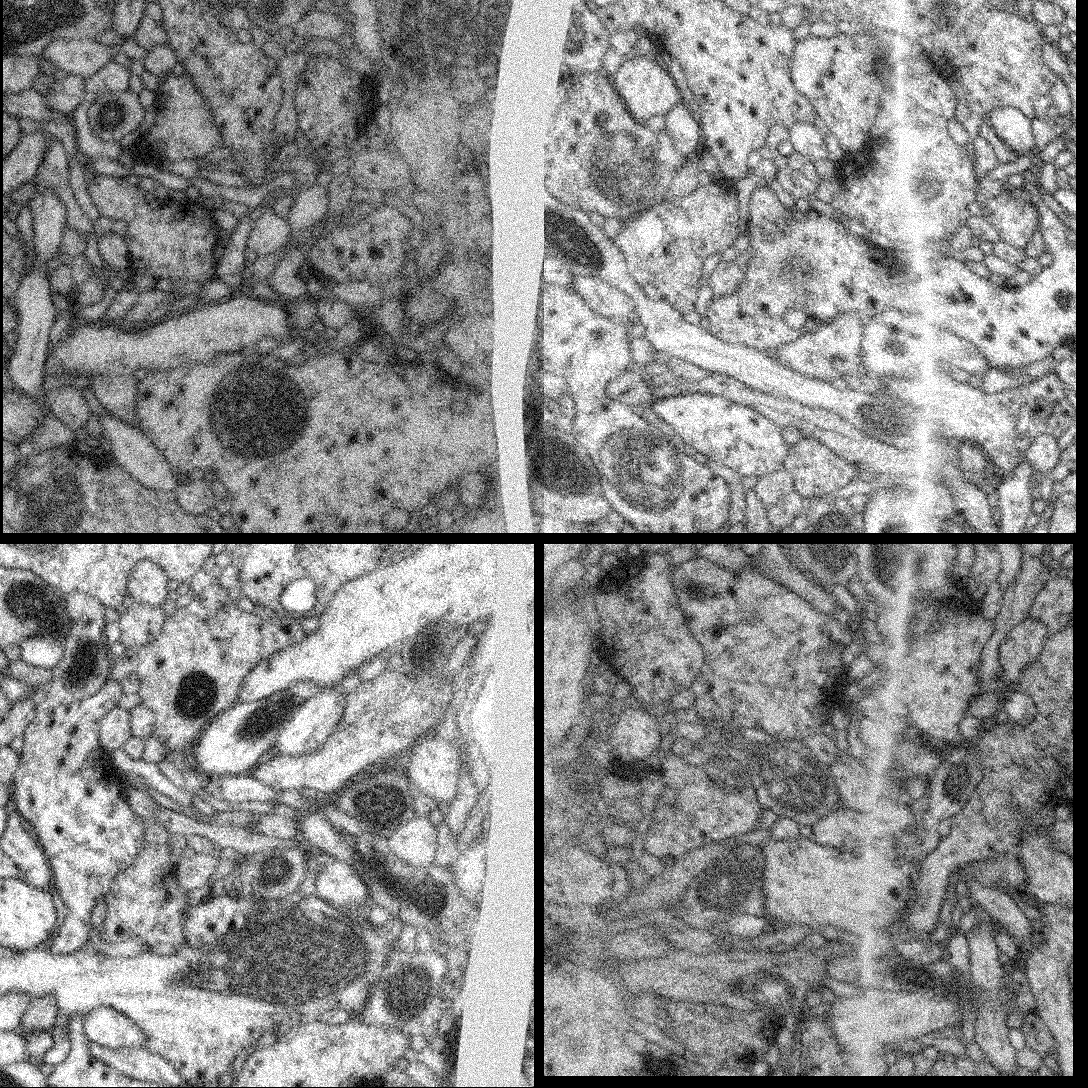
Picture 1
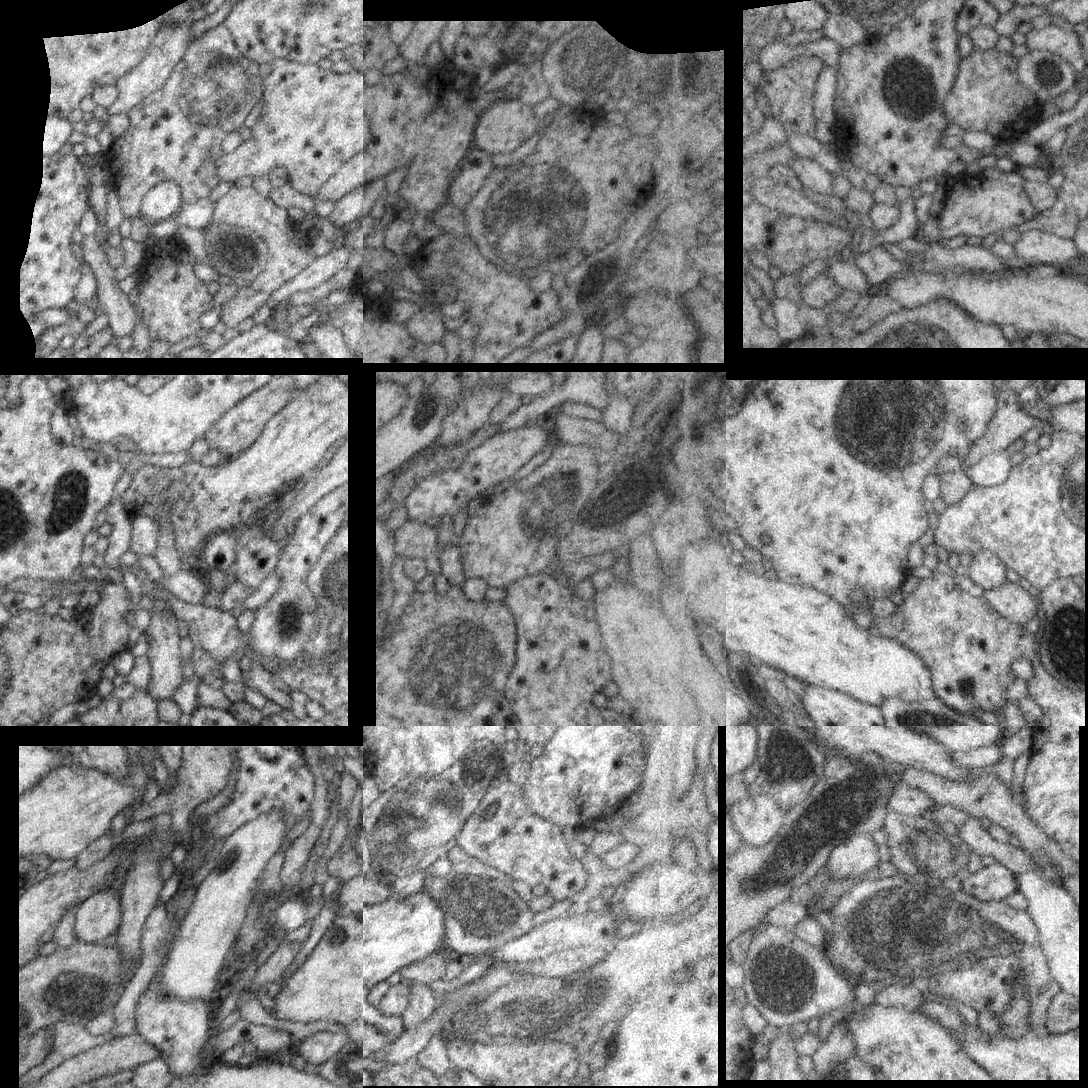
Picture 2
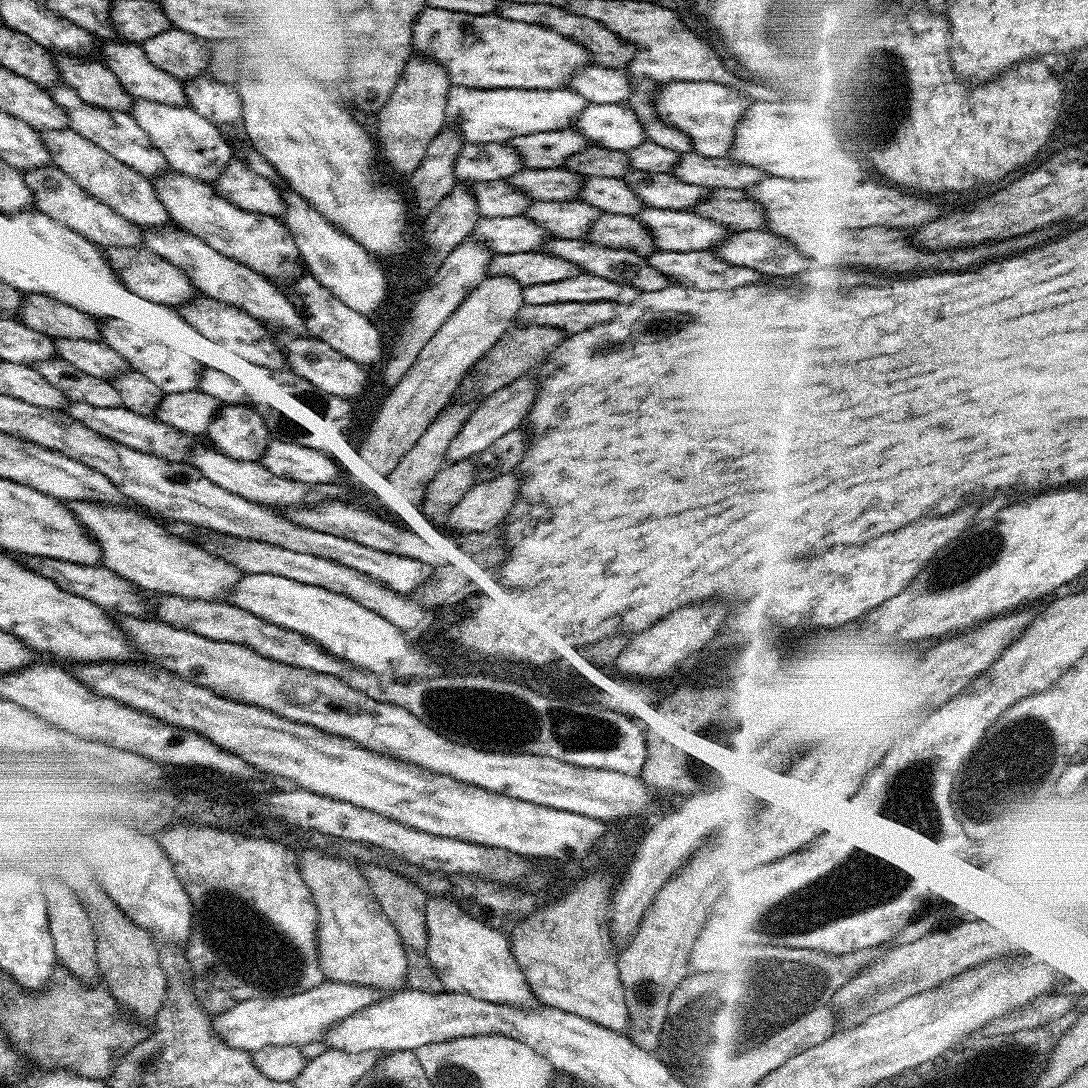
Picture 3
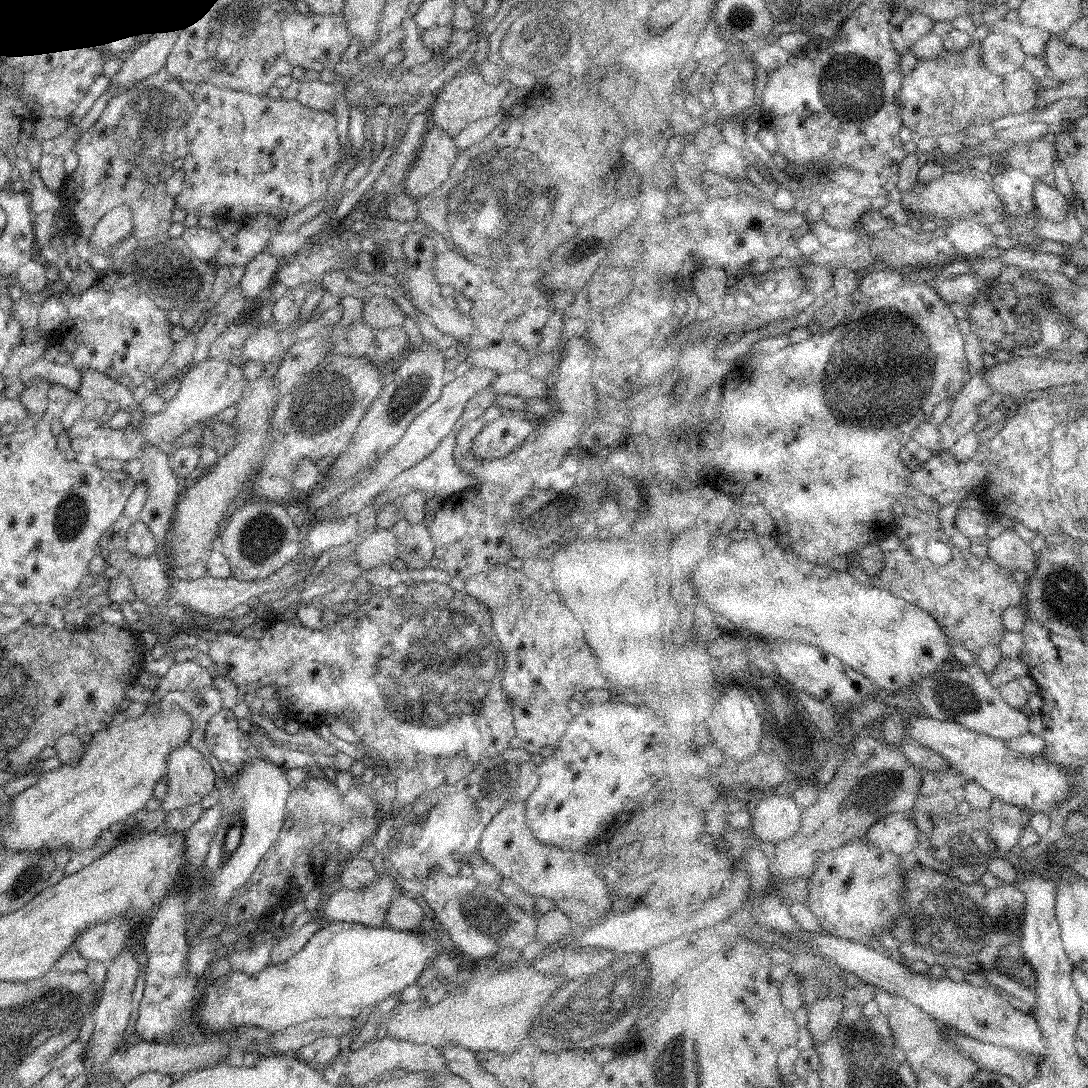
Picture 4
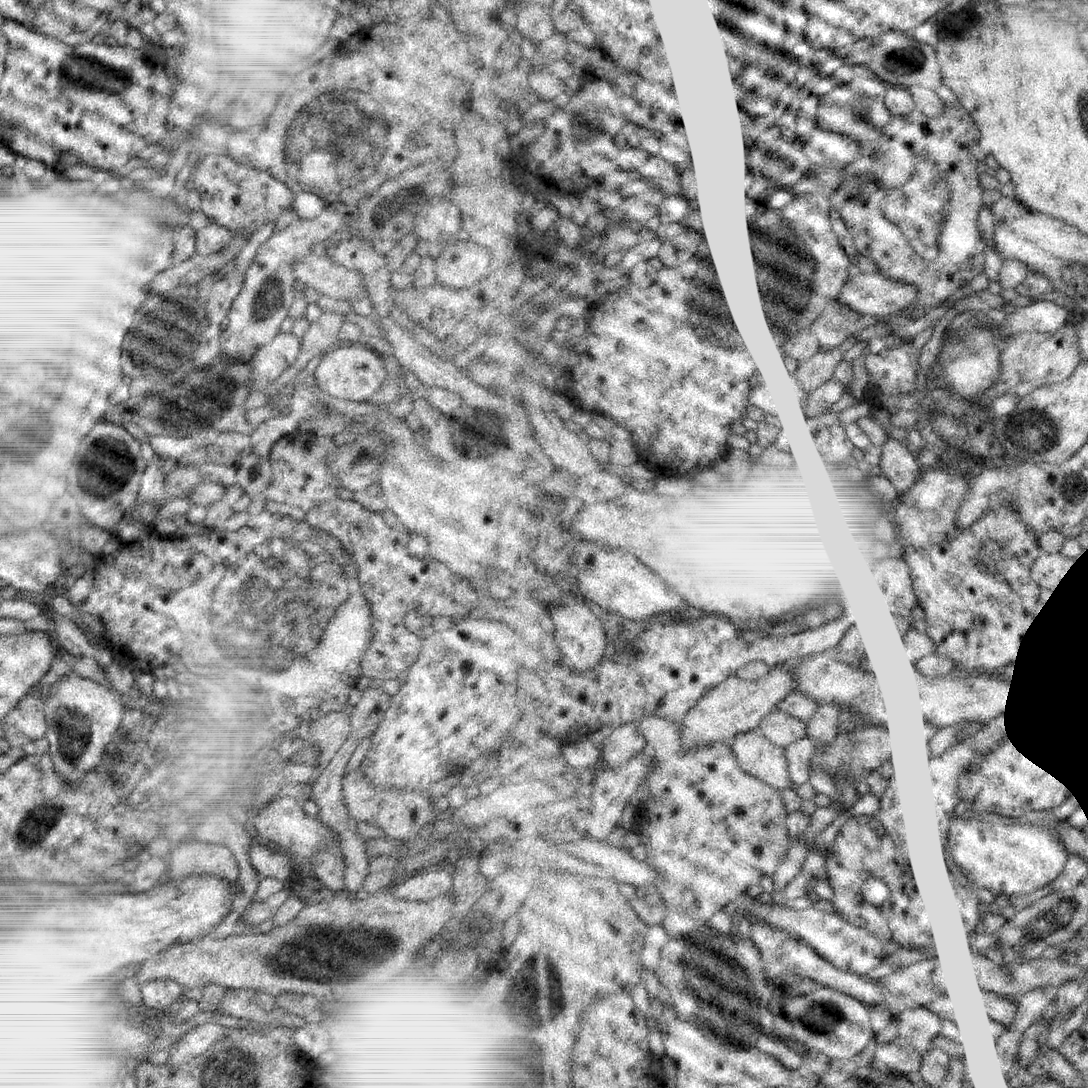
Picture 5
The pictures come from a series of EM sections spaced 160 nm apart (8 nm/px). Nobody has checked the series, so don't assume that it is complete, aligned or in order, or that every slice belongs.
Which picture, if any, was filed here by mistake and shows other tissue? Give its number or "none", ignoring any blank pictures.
3

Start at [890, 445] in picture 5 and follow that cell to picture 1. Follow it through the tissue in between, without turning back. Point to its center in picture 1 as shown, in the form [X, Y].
[142, 623]

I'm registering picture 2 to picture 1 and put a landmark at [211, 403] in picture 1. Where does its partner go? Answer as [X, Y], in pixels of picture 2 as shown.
[935, 406]

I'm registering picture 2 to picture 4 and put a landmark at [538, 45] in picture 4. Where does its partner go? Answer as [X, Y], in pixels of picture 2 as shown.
[576, 62]

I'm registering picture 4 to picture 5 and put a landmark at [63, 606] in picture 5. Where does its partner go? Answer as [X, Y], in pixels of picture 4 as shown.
[223, 667]

